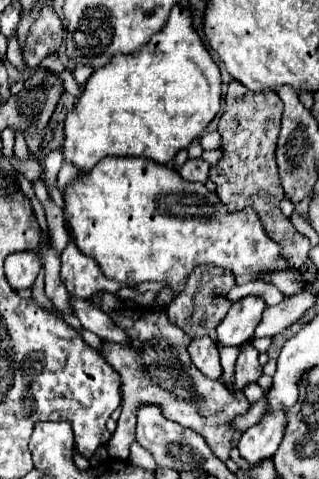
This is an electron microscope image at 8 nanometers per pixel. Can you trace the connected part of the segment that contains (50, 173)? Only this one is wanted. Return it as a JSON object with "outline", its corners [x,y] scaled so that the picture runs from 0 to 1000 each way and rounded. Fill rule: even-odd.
{"outline":[[[188,305],[141,328],[135,374],[144,386],[163,386],[166,380],[176,380],[179,363],[185,361],[194,342],[197,307]]]}

